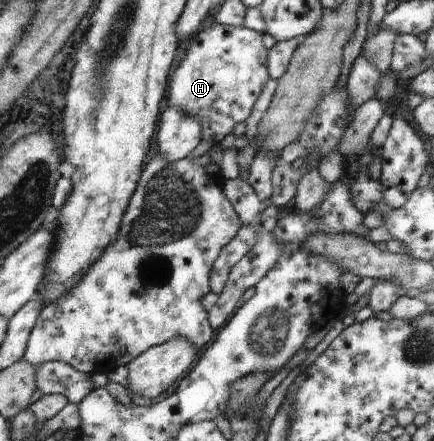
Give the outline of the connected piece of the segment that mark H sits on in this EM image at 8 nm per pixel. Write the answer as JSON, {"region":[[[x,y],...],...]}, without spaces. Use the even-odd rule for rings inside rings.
{"region":[[[217,24],[208,29],[202,29],[196,37],[188,41],[176,71],[173,71],[172,83],[168,87],[168,106],[182,109],[188,115],[196,117],[202,127],[202,140],[214,139],[224,143],[224,139],[228,139],[228,135],[232,135],[232,131],[235,131],[235,126],[246,122],[246,119],[250,117],[254,103],[258,101],[266,81],[271,78],[267,67],[268,57],[269,52],[264,46],[263,34],[251,28]]]}

